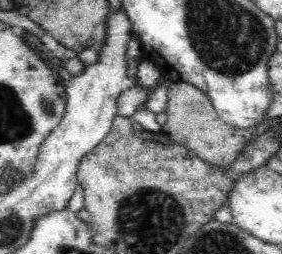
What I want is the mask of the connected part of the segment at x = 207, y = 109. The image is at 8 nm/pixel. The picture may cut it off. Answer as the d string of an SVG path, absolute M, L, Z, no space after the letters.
M173 81L168 89L168 101L164 110L167 120L162 126L167 137L175 143L186 146L212 166L231 168L240 152L256 138L251 129L240 128L221 120L207 93L195 84L188 81Z

